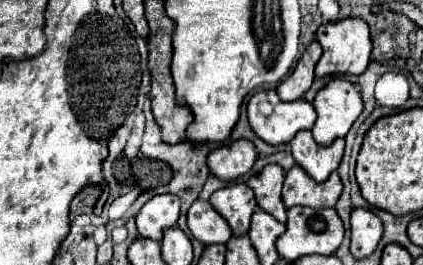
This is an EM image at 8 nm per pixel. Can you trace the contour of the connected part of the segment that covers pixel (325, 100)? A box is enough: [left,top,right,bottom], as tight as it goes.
[311,78,363,146]

